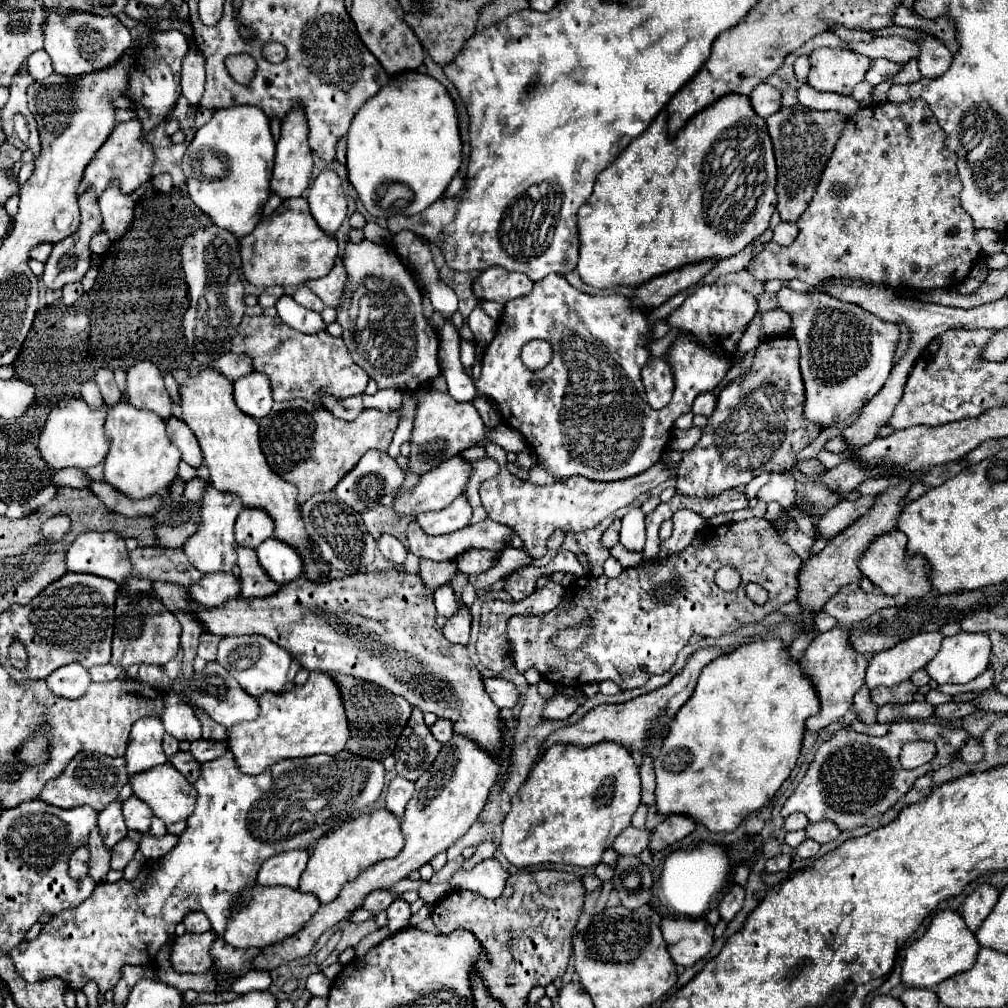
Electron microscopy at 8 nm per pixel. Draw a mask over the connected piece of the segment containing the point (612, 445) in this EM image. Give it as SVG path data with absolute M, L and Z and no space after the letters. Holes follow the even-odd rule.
M551 273L551 275L543 277L541 281L537 281L537 283L533 285L533 291L531 291L531 293L527 293L527 295L523 295L523 297L517 297L517 299L513 299L513 301L509 301L509 303L505 305L503 317L501 317L501 321L499 321L499 331L497 331L495 339L491 341L491 345L489 345L487 351L485 351L485 357L483 357L483 361L481 361L481 363L483 363L481 379L475 381L475 387L477 387L477 391L479 391L481 395L485 395L487 399L495 401L495 405L497 405L497 409L499 409L503 421L505 421L509 427L517 429L517 431L525 437L527 445L531 445L531 449L535 451L539 465L541 465L543 469L547 469L555 479L567 479L567 477L573 477L573 475L581 475L581 477L587 477L587 479L591 479L591 481L619 481L619 479L627 479L627 477L633 477L633 475L639 475L639 473L647 471L651 465L655 465L655 463L661 459L661 455L663 455L663 451L665 451L665 447L667 447L667 441L669 441L669 433L673 431L675 419L691 409L693 399L695 399L699 393L713 391L713 389L719 385L719 381L725 377L725 373L729 371L729 367L731 367L731 361L729 361L729 359L719 357L719 355L711 353L709 349L703 349L703 345L699 345L691 335L679 335L679 339L669 347L669 357L667 357L669 363L671 363L671 367L673 367L675 381L677 381L675 393L673 393L671 403L669 403L667 407L663 407L663 409L657 411L657 409L651 409L651 405L645 401L645 391L643 391L641 377L639 377L639 371L641 371L645 359L649 357L649 349L645 347L647 341L649 341L647 317L645 317L645 313L639 313L639 309L631 309L631 299L627 299L627 297L623 297L623 295L585 295L585 293L577 291L575 287L571 287L571 285L565 281L563 275ZM533 339L549 341L551 347L553 347L553 357L551 357L549 365L545 365L545 367L539 369L539 371L527 369L527 367L523 365L523 361L521 361L521 349L523 349L523 345L529 343L529 341L533 341ZM535 379L541 381L539 387L533 387L533 381L535 381Z

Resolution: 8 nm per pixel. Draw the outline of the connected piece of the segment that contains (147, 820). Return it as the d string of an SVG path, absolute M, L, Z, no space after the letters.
M131 795L127 801L123 801L123 819L129 831L147 833L151 825L151 809L143 801L139 801L135 795Z

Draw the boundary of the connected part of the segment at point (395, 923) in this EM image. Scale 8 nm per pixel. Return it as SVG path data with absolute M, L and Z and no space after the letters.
M395 901L389 909L387 909L387 929L391 933L397 933L397 931L403 931L407 927L407 921L411 917L411 911L409 911L409 903L403 903L403 901Z

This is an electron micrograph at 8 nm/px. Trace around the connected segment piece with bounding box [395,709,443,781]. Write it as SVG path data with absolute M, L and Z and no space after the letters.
M413 709L411 721L403 729L397 741L397 775L405 777L407 781L417 781L435 761L437 753L441 751L441 743L431 735L429 727L423 721L423 713Z

